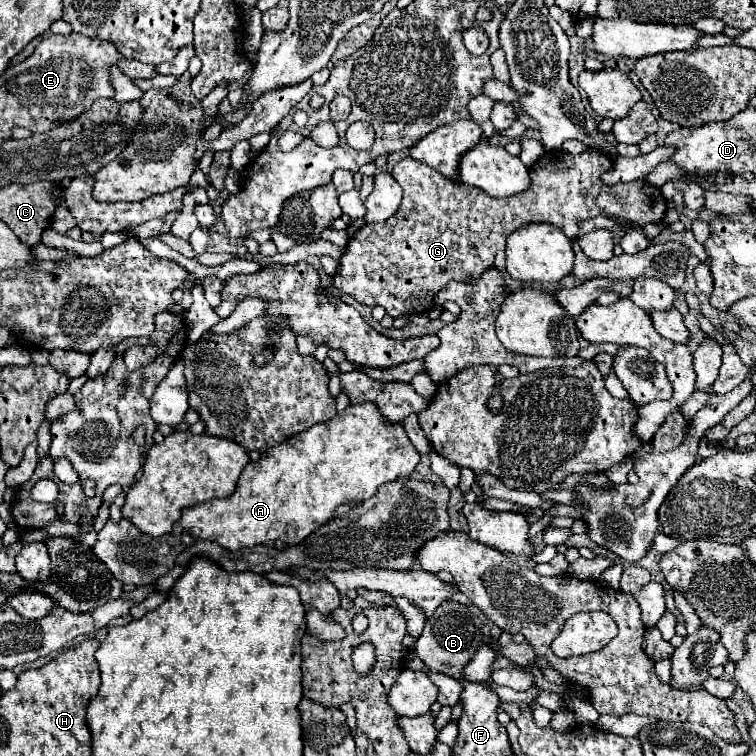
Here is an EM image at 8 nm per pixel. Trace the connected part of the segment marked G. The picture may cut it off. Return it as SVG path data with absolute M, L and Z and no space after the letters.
M586 149L584 153L568 159L568 153L558 151L546 151L540 161L532 167L532 185L530 189L506 197L506 199L492 199L484 191L476 187L468 187L460 181L446 179L444 175L432 171L428 165L416 161L416 159L402 159L394 165L392 177L398 181L398 185L404 189L402 205L384 223L368 223L360 231L356 231L346 247L346 253L340 259L340 267L334 275L334 287L358 303L364 305L382 305L388 315L400 317L408 311L426 311L432 305L432 299L436 293L448 283L448 281L462 281L472 283L480 279L480 275L494 265L494 255L498 249L506 247L506 237L522 227L524 223L552 223L570 239L576 239L578 235L578 223L584 219L592 219L598 215L616 215L630 221L636 221L638 225L648 223L662 223L666 213L666 199L662 197L660 189L654 185L648 185L648 181L632 181L622 185L604 185L600 181L602 171L608 171L614 165L612 157L606 153L600 153L598 149Z

